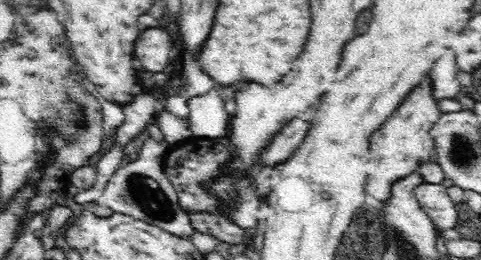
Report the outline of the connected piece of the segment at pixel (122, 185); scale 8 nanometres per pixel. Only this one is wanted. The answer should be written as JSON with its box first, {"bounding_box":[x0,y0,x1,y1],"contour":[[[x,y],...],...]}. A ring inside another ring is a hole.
{"bounding_box":[101,138,193,240],"contour":[[[147,138],[138,158],[134,161],[122,163],[108,179],[106,188],[102,191],[101,202],[112,212],[128,214],[132,218],[152,223],[176,236],[189,240],[193,233],[193,226],[189,219],[189,212],[185,211],[179,203],[177,192],[174,191],[164,170],[164,162],[169,152],[170,144],[165,140],[156,141]]]}

